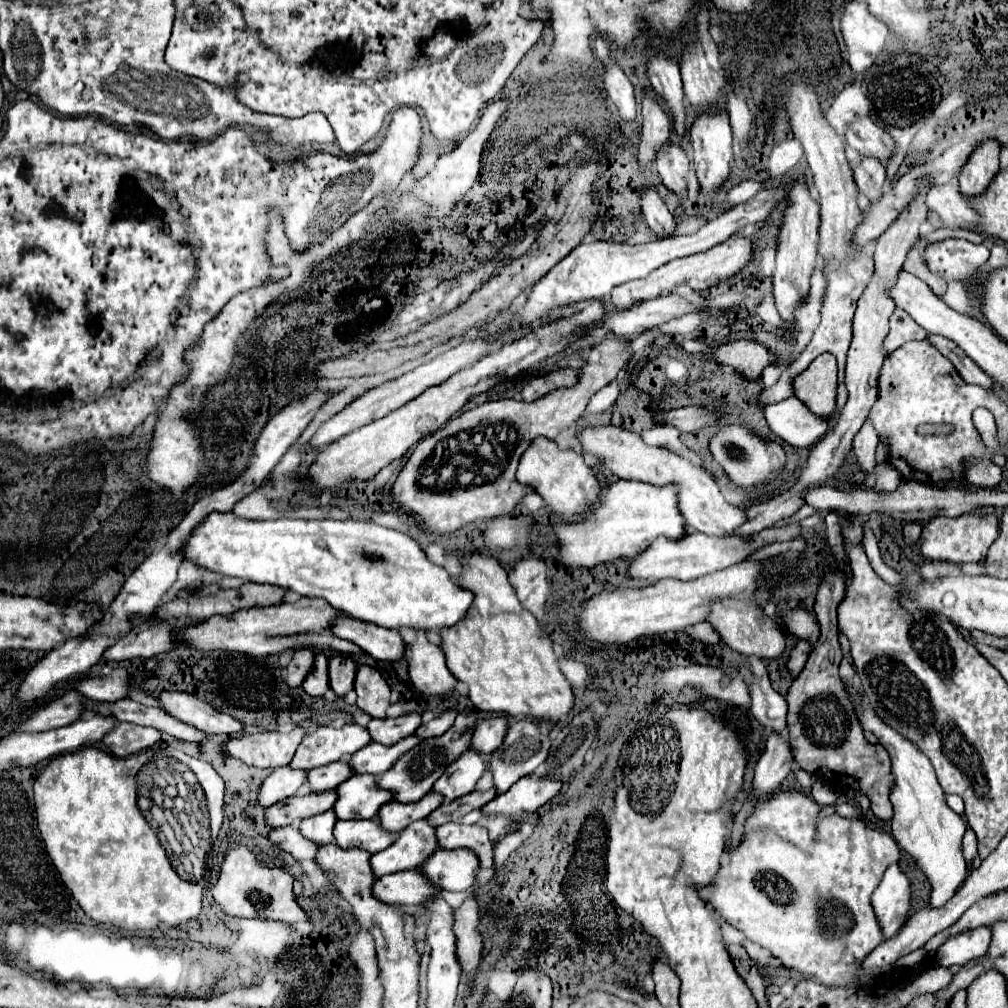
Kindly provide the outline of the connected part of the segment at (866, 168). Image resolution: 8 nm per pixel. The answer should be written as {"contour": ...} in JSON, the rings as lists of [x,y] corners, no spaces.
{"contour":[[[861,159],[861,165],[855,167],[853,171],[855,171],[855,183],[859,191],[869,199],[869,203],[881,199],[885,185],[885,167],[877,159]]]}

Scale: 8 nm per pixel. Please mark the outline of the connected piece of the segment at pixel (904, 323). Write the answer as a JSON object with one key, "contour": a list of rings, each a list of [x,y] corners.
{"contour":[[[896,308],[890,317],[889,328],[889,335],[887,335],[887,341],[885,341],[887,353],[891,353],[893,349],[901,347],[907,341],[927,337],[927,333],[909,317],[909,313],[899,308]]]}

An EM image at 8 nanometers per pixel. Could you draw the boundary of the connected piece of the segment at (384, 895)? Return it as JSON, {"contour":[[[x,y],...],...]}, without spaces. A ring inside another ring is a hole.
{"contour":[[[417,869],[383,875],[371,887],[373,897],[389,905],[423,905],[425,899],[439,893],[441,889],[425,881]]]}

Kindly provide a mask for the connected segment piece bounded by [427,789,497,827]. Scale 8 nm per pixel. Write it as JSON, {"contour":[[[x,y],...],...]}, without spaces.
{"contour":[[[489,789],[485,793],[479,793],[479,791],[473,791],[473,793],[467,793],[459,799],[453,799],[453,801],[447,801],[443,803],[441,807],[437,807],[433,811],[433,815],[429,815],[429,825],[433,827],[439,827],[443,823],[449,823],[449,821],[459,821],[465,813],[473,811],[473,809],[481,809],[485,803],[489,803],[493,797],[495,797],[495,789]]]}

